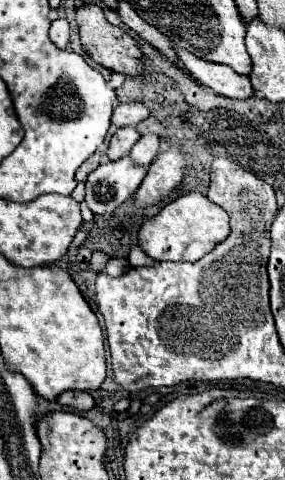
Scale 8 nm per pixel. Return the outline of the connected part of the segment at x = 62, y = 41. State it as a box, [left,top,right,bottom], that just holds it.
[49,19,71,49]

